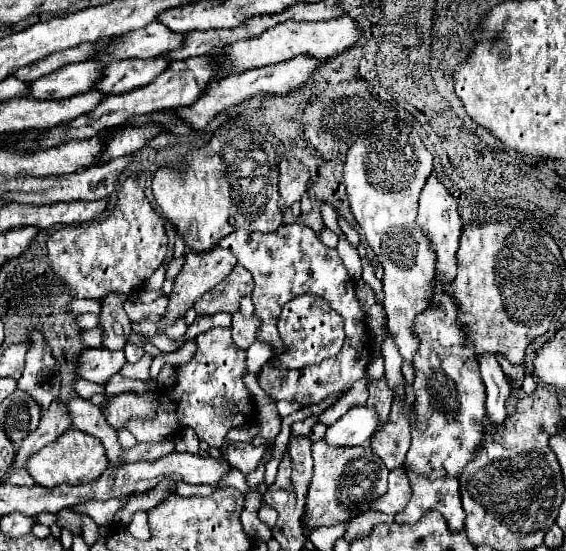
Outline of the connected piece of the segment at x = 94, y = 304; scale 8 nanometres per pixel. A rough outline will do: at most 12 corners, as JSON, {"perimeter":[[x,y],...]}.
{"perimeter":[[72,299],[68,311],[74,315],[98,313],[98,299]]}

